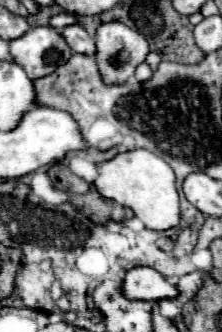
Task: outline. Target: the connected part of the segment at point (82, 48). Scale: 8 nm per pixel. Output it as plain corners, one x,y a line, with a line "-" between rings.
77,24
67,26
61,34
65,36
67,44
71,46
71,50
75,54
91,54
91,56
95,54
95,40
93,40
93,36
89,36
85,32
83,26
77,26

